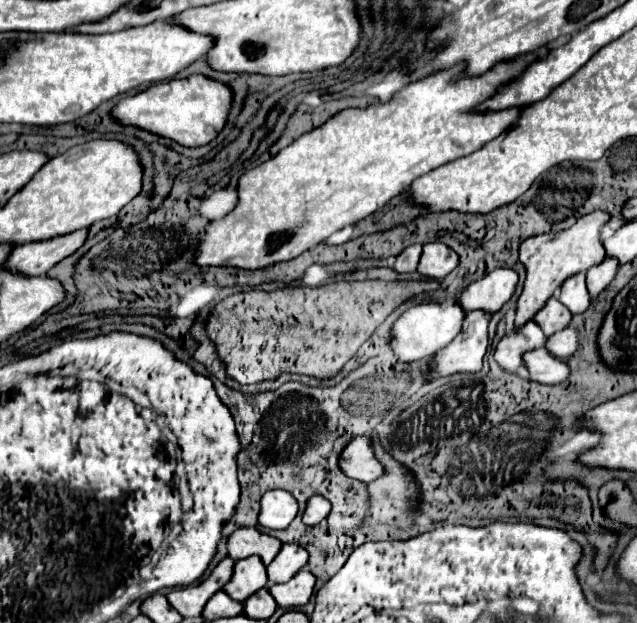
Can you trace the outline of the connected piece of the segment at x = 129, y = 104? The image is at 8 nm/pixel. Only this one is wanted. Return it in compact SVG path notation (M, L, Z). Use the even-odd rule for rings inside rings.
M192 74L182 80L174 78L154 84L136 96L128 96L116 104L112 114L122 124L140 126L160 136L172 138L182 146L204 146L214 140L226 126L232 102L234 90L228 84L212 80L204 74Z

